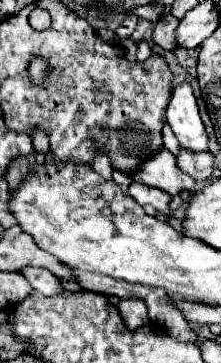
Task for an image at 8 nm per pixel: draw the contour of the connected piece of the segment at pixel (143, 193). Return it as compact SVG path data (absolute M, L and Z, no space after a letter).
M133 181L129 185L129 191L127 191L139 205L153 205L157 211L165 213L165 215L171 215L169 211L169 195L161 189L155 189L155 187L149 187L145 183L139 183L139 181Z

